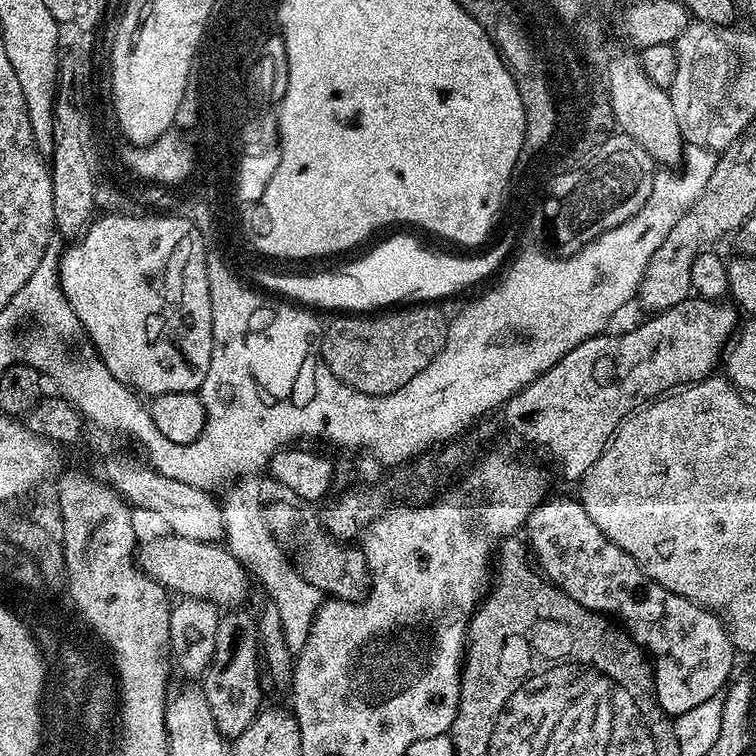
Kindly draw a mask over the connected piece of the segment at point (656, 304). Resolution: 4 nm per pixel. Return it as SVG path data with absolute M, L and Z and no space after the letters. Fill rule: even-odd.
M724 167L718 168L710 176L700 199L687 212L675 217L676 225L673 223L669 227L665 241L658 246L658 250L654 250L649 264L643 270L643 275L639 277L638 287L638 301L640 300L641 306L648 311L648 314L664 312L667 308L678 306L689 299L692 292L690 282L692 261L700 255L705 246L711 245L708 244L711 240L718 239L723 232L732 232L740 227L743 229L753 219L748 213L748 206L742 204L744 198L748 198L748 194L744 192L744 188L740 190L736 178L732 180L730 176L732 174Z

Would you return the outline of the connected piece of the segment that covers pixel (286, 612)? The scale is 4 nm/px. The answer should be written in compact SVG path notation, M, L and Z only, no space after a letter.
M234 492L226 502L223 501L221 509L226 549L242 563L255 580L257 578L274 600L272 604L278 611L282 626L288 626L284 631L286 640L303 641L316 609L323 603L323 592L310 583L305 575L299 575L294 569L288 568L281 550L283 547L269 528L267 511L256 497L244 492Z

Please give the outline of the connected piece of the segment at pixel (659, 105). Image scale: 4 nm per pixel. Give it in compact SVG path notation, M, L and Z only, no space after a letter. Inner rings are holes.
M635 59L612 67L612 84L606 88L606 95L612 99L610 116L616 119L620 127L617 129L629 136L653 165L672 170L683 161L686 141L678 130L678 118L674 118L674 106L670 106L667 91L645 76L643 67Z

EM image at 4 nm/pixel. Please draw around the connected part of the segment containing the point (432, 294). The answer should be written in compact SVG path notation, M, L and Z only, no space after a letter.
M393 240L392 244L385 244L379 252L372 253L364 264L356 264L356 272L352 272L352 276L320 276L320 280L272 280L271 291L276 294L281 292L284 295L281 297L304 306L321 304L324 308L340 308L336 310L351 310L360 314L365 310L384 310L399 305L404 302L399 300L407 296L417 296L420 302L436 302L439 296L452 296L478 283L483 276L491 277L496 272L492 264L500 268L504 263L500 252L493 252L490 248L481 251L477 260L464 260L464 264L460 264L460 260L436 260L436 256L420 252L412 240Z

